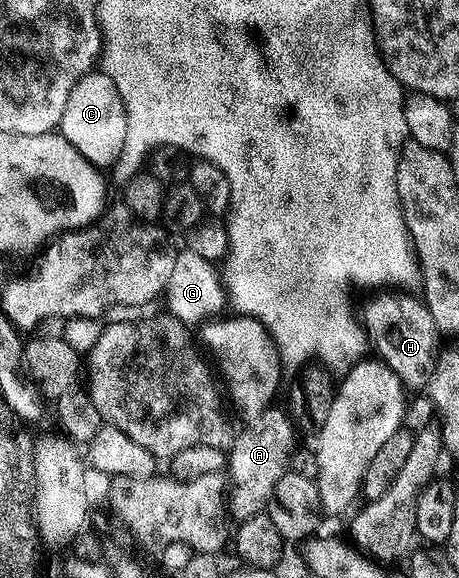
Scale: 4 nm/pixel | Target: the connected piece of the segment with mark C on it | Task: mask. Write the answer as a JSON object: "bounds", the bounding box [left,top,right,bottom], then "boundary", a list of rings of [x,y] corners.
{"bounds":[59,72,127,167],"boundary":[[[103,72],[85,73],[71,87],[71,95],[67,95],[67,107],[63,107],[63,119],[59,132],[83,155],[91,164],[98,167],[111,167],[115,159],[119,159],[119,151],[123,151],[123,143],[127,139],[127,111],[123,99],[119,95],[119,87],[111,83],[111,79]]]}

